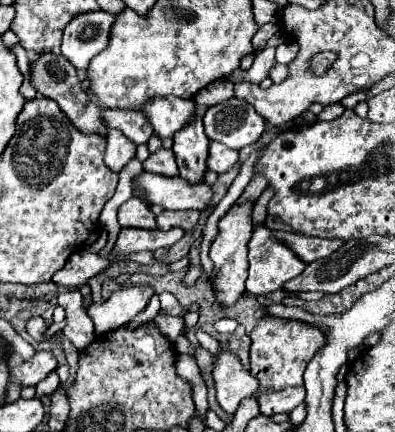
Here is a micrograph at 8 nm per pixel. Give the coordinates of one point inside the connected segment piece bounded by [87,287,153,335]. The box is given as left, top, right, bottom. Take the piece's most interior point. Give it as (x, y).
(127, 303)

